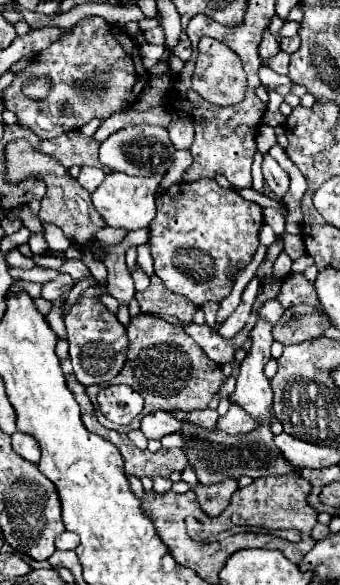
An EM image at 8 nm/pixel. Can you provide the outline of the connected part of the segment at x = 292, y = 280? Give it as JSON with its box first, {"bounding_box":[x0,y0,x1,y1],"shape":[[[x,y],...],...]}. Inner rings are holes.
{"bounding_box":[278,274,320,308],"shape":[[[302,274],[288,276],[288,280],[282,284],[278,300],[284,308],[292,308],[292,306],[298,306],[298,304],[308,304],[312,308],[320,306],[314,284],[308,282]]]}

